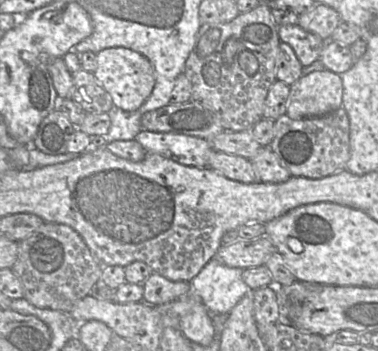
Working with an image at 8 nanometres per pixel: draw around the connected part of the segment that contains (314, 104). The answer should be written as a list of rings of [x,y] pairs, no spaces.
[[[330,70],[301,76],[290,86],[287,115],[293,120],[320,117],[342,107],[341,76]]]

